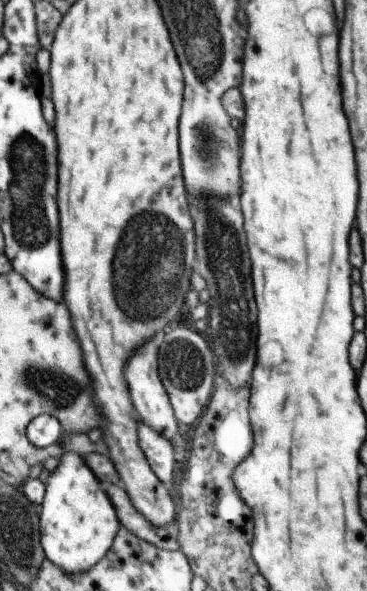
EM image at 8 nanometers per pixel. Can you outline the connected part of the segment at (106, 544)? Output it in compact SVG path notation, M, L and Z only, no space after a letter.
M65 452L59 457L58 466L50 473L45 485L43 512L40 513L40 530L43 531L43 545L46 560L56 563L65 573L87 572L110 550L112 540L121 528L118 524L118 511L106 490L100 488L99 477L87 465L84 455L77 452Z

